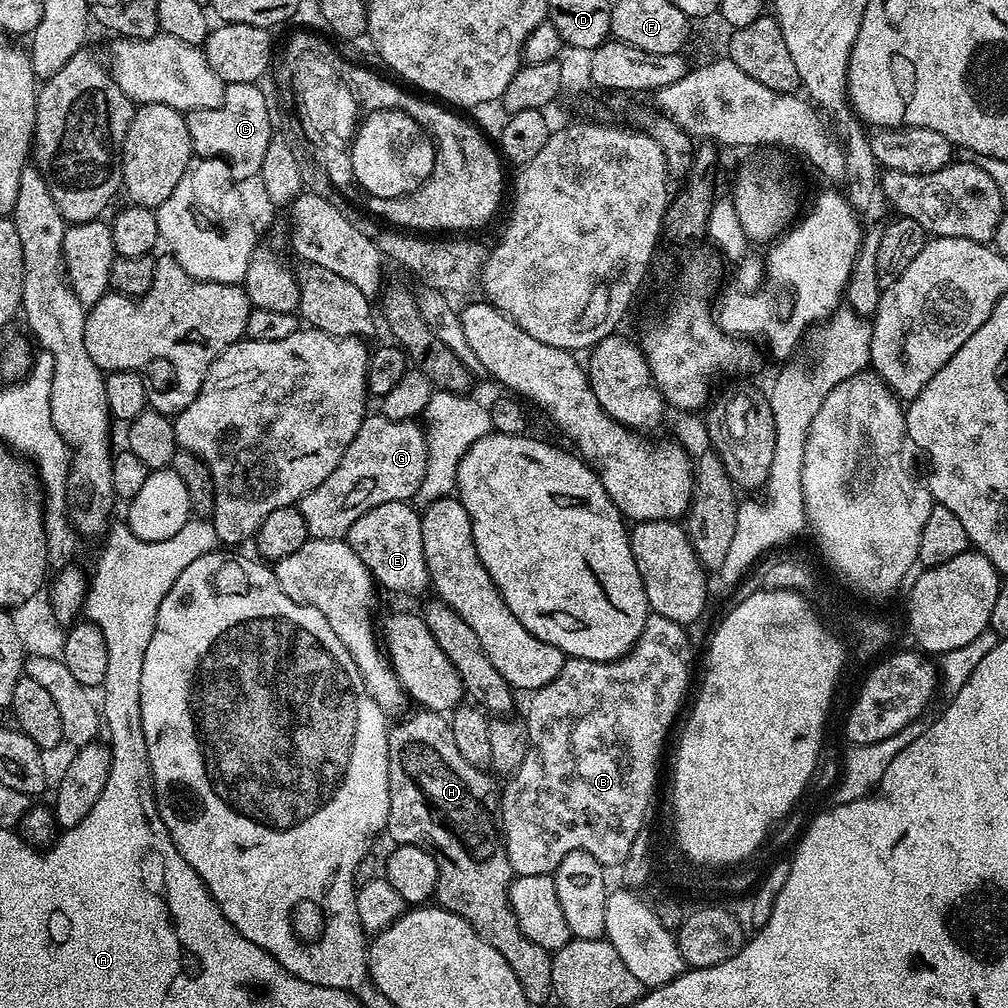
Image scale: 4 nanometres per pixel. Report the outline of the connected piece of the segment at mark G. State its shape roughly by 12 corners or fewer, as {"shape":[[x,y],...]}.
{"shape":[[365,415],[299,502],[311,539],[408,502],[428,465],[416,420]]}

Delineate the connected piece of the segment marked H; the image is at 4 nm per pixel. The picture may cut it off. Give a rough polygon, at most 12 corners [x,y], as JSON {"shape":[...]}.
{"shape":[[447,715],[388,733],[387,835],[439,858],[438,900],[529,1005],[553,953],[512,913],[498,784]]}

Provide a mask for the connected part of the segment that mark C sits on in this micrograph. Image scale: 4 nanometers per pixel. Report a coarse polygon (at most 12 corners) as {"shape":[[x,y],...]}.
{"shape":[[259,83],[187,113],[193,153],[259,177],[274,120]]}

